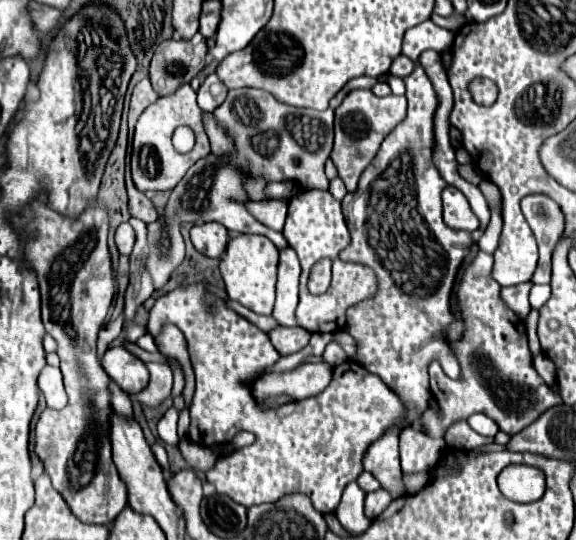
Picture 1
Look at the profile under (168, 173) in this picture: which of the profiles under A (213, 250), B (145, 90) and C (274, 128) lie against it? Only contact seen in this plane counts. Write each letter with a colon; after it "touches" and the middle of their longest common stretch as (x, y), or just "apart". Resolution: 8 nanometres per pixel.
A: apart
B: touches (145, 108)
C: touches (189, 168)

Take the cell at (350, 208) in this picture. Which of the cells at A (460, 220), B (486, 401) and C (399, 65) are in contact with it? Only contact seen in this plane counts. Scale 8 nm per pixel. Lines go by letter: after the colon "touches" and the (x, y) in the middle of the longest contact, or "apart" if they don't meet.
A: touches (442, 215)
B: touches (443, 369)
C: touches (411, 72)

